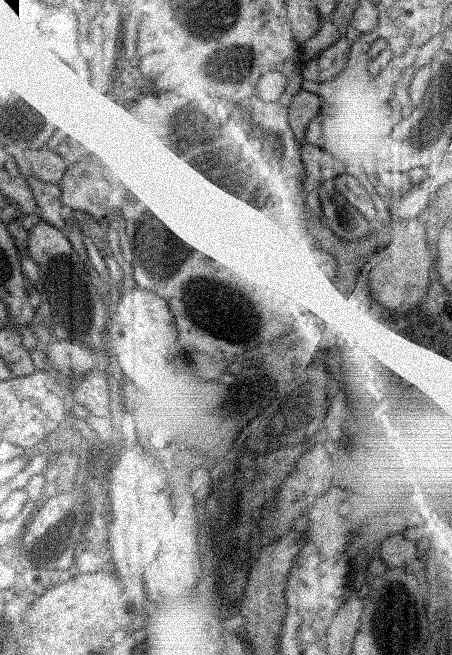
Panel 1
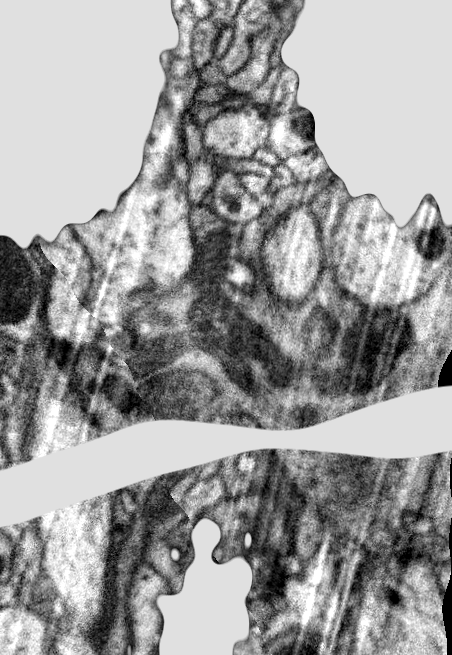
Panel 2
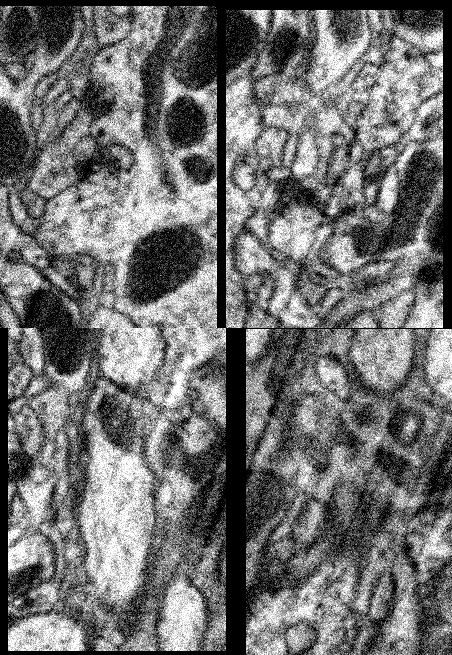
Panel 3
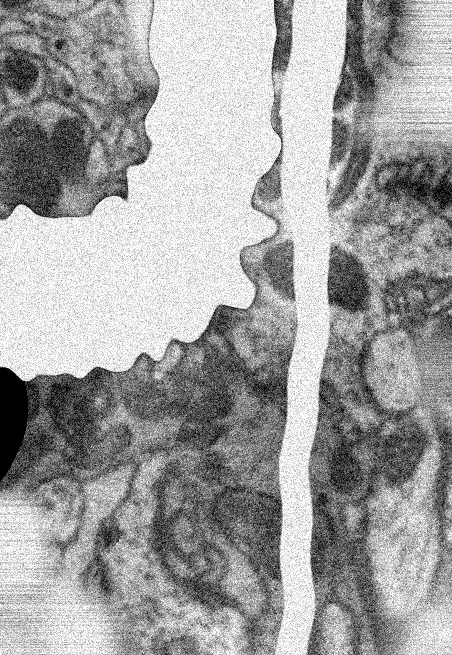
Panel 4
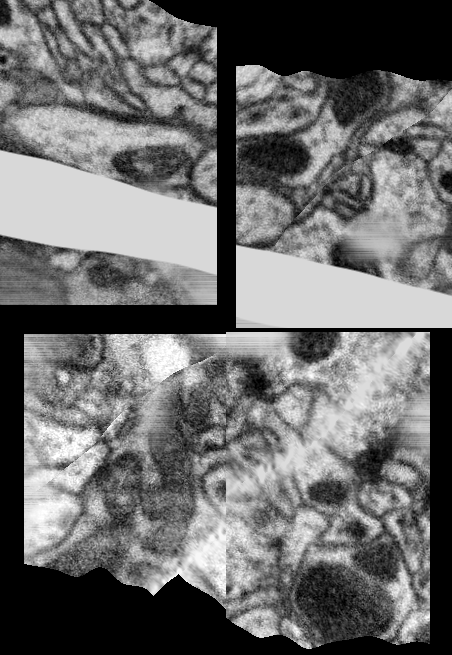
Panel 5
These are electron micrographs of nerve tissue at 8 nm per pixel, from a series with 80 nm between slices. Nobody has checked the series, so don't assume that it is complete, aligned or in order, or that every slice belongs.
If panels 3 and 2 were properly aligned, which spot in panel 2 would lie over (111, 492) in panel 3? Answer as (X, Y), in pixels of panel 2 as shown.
(58, 435)

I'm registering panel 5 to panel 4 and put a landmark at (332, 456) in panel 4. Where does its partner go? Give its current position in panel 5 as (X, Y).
(116, 287)

